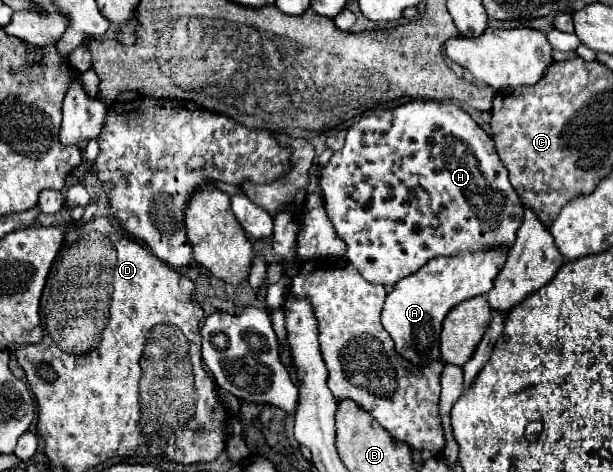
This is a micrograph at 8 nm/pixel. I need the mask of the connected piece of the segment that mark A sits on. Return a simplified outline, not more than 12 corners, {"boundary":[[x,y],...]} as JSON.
{"boundary":[[505,250],[429,260],[387,294],[381,322],[411,364],[441,360],[459,302],[485,296]]}

